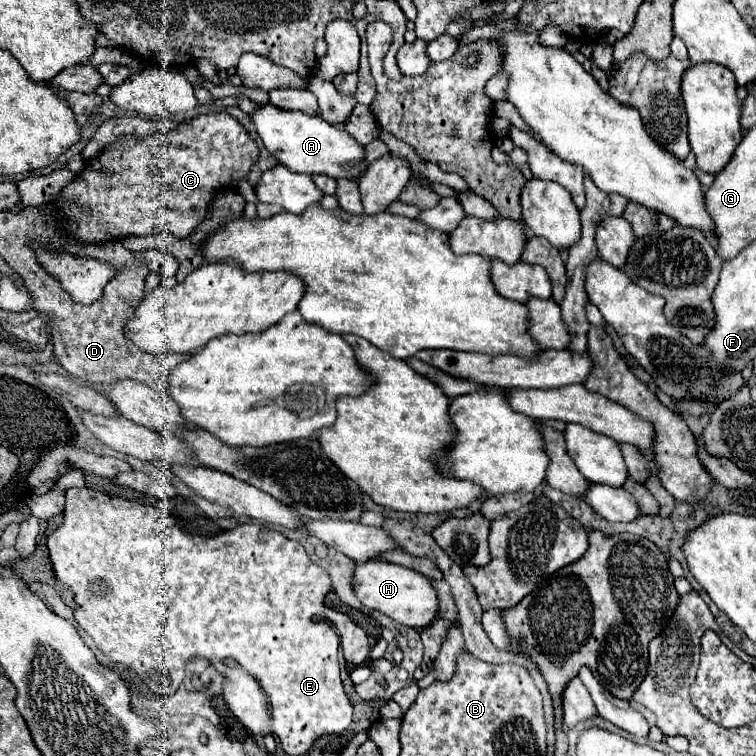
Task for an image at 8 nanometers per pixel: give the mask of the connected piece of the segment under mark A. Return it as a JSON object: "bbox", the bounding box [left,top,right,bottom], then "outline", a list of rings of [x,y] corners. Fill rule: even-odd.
{"bbox":[250,105,366,181],"outline":[[[262,105],[250,113],[258,135],[262,137],[266,149],[288,169],[306,175],[328,175],[332,179],[352,179],[358,181],[366,169],[364,145],[360,145],[346,129],[338,129],[324,123],[320,115],[304,115],[300,111],[284,111],[274,105]],[[364,161],[364,163],[362,163]]]}

